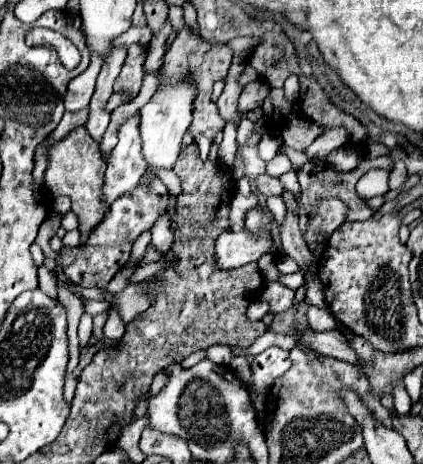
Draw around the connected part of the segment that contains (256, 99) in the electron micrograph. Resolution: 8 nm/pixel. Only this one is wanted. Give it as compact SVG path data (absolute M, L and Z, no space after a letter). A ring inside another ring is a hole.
M261 81L247 83L243 87L241 97L239 97L239 111L241 111L241 115L251 111L251 109L255 109L255 107L261 107L267 95L269 95L269 89L267 89L265 83L261 83Z

